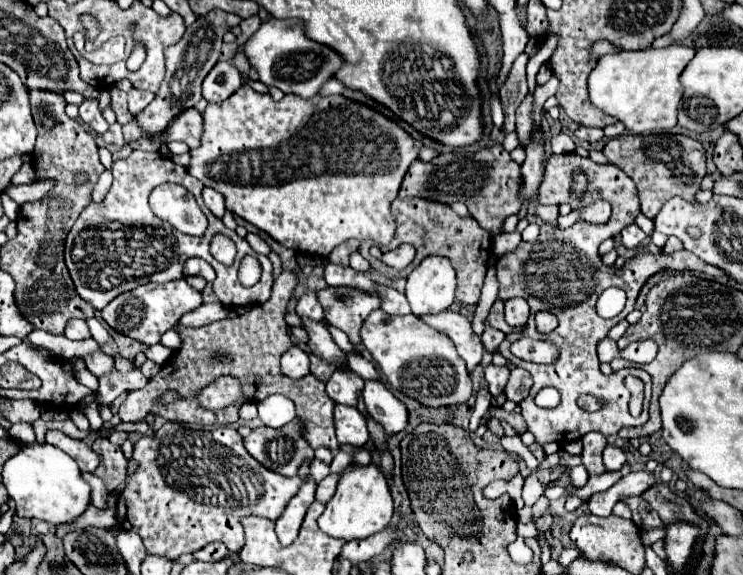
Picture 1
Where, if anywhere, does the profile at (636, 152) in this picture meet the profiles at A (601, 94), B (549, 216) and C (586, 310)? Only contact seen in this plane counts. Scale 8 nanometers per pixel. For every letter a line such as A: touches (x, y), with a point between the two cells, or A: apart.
A: touches (651, 134)
B: apart
C: touches (632, 182)

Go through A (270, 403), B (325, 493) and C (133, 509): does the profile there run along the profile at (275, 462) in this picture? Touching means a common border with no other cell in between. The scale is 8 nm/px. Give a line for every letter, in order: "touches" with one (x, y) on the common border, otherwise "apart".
A: touches (279, 426)
B: apart
C: touches (262, 464)

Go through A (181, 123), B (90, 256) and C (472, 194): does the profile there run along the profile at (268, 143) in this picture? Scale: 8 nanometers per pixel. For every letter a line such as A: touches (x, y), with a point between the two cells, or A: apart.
A: touches (200, 133)
B: touches (195, 177)
C: touches (403, 177)

